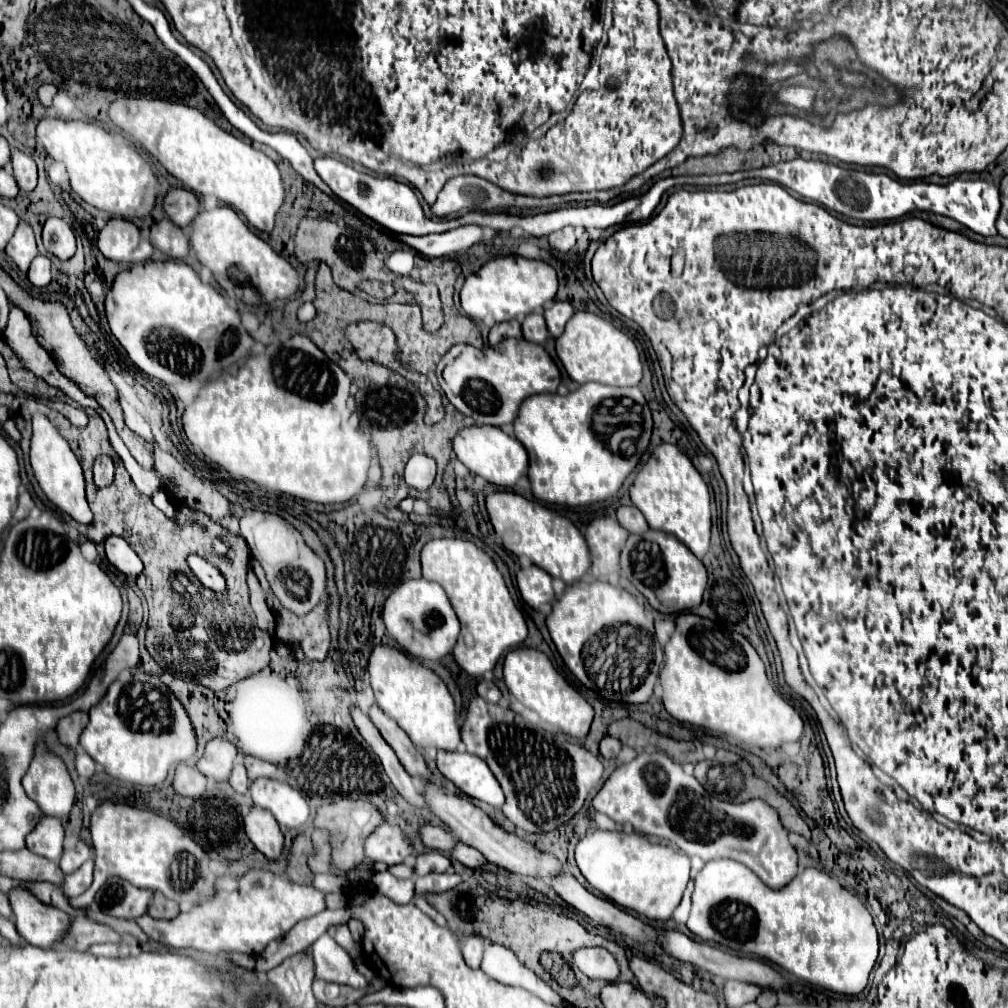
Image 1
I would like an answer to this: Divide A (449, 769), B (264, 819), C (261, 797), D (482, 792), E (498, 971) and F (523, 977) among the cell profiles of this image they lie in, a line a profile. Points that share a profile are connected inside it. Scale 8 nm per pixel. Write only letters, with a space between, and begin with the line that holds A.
A D
B
C
E F

